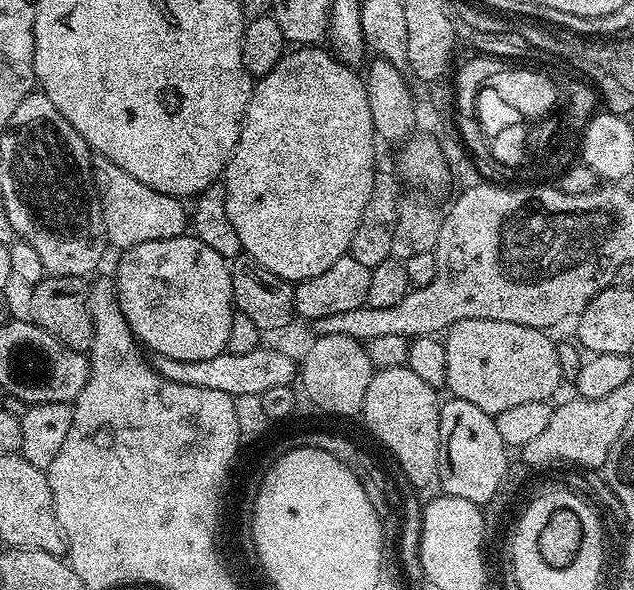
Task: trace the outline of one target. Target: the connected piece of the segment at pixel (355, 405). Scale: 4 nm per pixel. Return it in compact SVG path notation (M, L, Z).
M320 335L300 359L300 383L306 395L330 415L361 416L364 393L368 393L368 381L372 381L375 368L368 357L363 340L339 335Z

